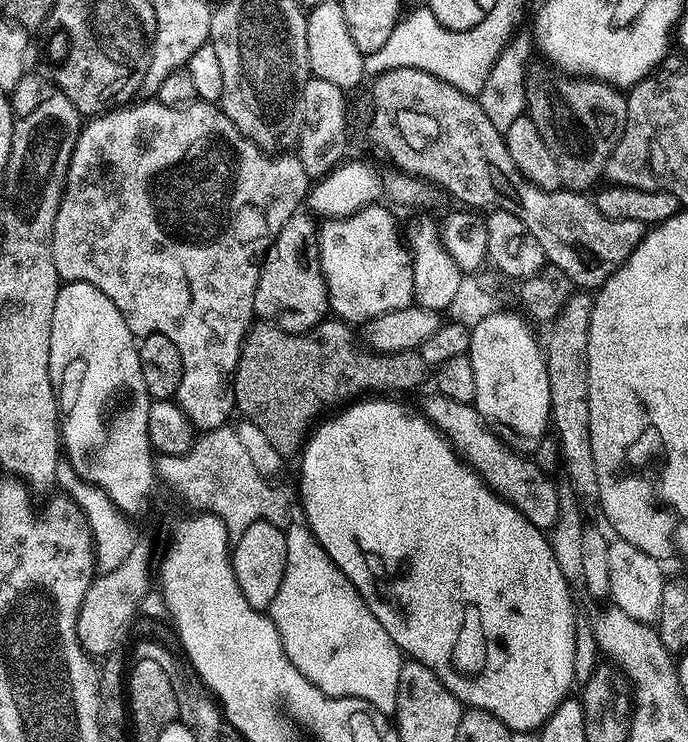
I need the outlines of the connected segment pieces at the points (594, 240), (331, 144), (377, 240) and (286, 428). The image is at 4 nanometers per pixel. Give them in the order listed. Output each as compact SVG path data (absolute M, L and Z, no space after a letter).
M412 68L384 72L375 77L371 84L375 108L372 112L372 136L397 164L397 169L428 182L434 180L469 209L481 210L487 204L492 204L490 206L522 218L526 230L530 230L530 234L538 238L538 246L542 246L545 261L562 270L562 274L566 274L566 278L570 278L577 289L599 290L644 241L646 225L642 222L629 222L626 218L606 218L606 214L598 210L595 199L589 198L583 192L543 192L541 188L530 183L520 173L518 166L514 166L514 158L510 158L510 150L506 150L502 133L486 118L477 97L467 96L462 90L455 89L449 82L439 80L434 74Z
M309 78L302 94L302 130L298 155L309 178L323 178L340 167L348 152L348 100L345 89Z
M374 203L368 205L368 207L366 208L359 208L358 211L350 214L349 216L338 216L335 218L325 219L318 228L318 235L320 238L320 265L322 266L324 281L326 282L326 286L328 287L328 306L333 313L337 312L337 314L340 315L342 319L349 320L349 322L344 321L347 322L349 325L357 324L357 326L363 326L367 324L368 321L373 320L374 318L378 318L379 316L381 316L382 314L386 314L390 310L402 310L402 302L406 300L406 288L400 288L400 286L398 286L398 288L386 288L386 286L384 286L384 282L388 282L388 280L390 280L390 282L402 282L402 280L406 282L404 270L402 270L400 274L398 274L398 272L394 272L394 274L390 272L388 276L386 276L386 274L380 274L380 272L382 272L382 266L380 266L380 262L382 262L382 250L384 250L384 248L382 248L382 244L396 244L396 240L402 235L402 229L400 229L399 226L396 225L396 220L394 217L392 217L391 210L393 211L393 209L391 207L388 207L389 209L380 207L381 205L379 203Z
M325 318L308 332L287 332L274 324L256 322L244 335L244 345L240 347L238 366L232 376L232 389L236 399L234 408L237 413L241 412L244 415L241 417L247 423L258 426L258 430L266 434L270 446L274 446L274 450L278 450L278 454L282 457L291 458L292 455L295 457L303 449L313 422L355 401L361 394L408 392L411 388L418 387L427 376L429 379L430 366L422 358L419 350L402 350L401 352L363 350L364 352L359 352L352 345L352 336L347 332L349 329L336 328L332 332L330 321L331 319Z

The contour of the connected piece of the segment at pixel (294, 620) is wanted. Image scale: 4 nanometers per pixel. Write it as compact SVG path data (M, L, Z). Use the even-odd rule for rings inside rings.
M293 522L288 525L286 538L286 574L282 574L282 586L278 586L278 594L274 598L270 615L278 634L282 638L282 646L290 658L290 662L318 690L328 696L345 696L358 698L374 705L383 716L391 717L396 711L396 695L398 694L398 674L402 663L402 653L394 638L382 630L382 622L370 614L366 602L358 594L358 590L338 570L338 566L322 550L316 535L308 528L307 523Z

